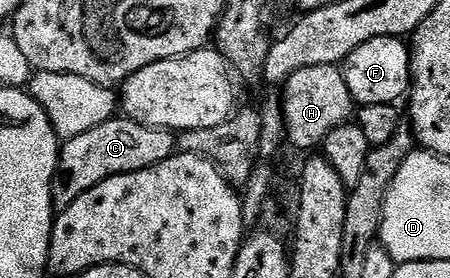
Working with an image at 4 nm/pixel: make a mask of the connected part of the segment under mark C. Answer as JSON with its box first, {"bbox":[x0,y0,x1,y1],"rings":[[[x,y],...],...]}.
{"bbox":[53,117,179,213],"rings":[[[114,117],[103,121],[103,125],[95,125],[95,129],[87,129],[87,133],[79,133],[79,137],[64,140],[59,147],[57,172],[53,178],[53,209],[60,213],[66,211],[87,189],[95,189],[103,181],[116,175],[131,173],[139,169],[151,169],[151,165],[159,165],[159,161],[167,161],[178,150],[179,139],[174,132],[163,128],[148,128],[124,117]]]}

